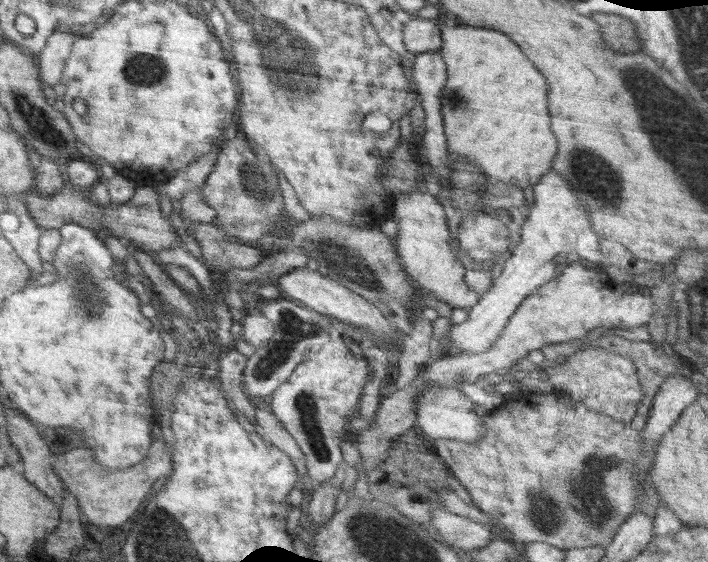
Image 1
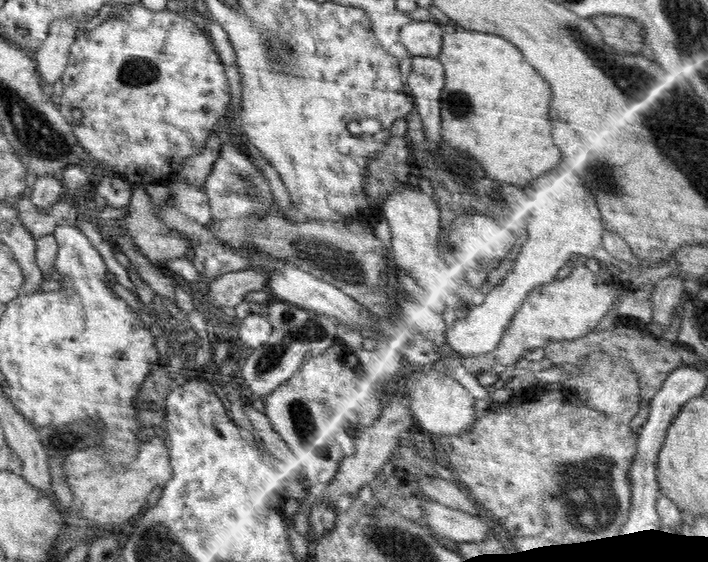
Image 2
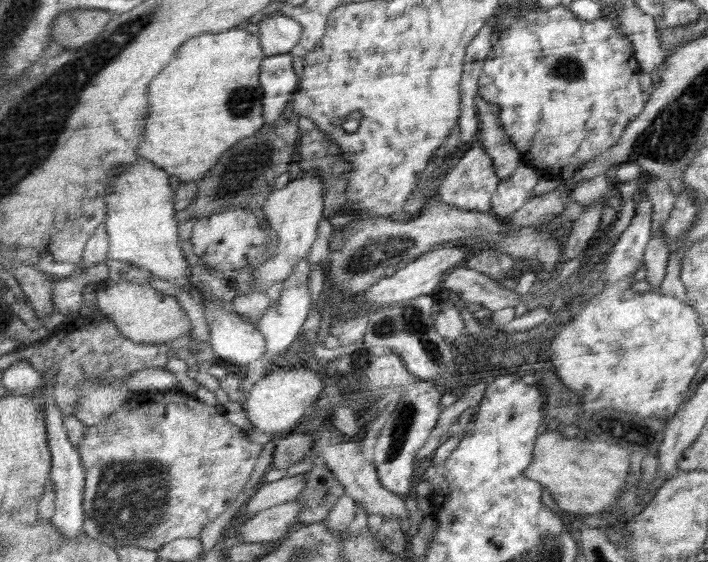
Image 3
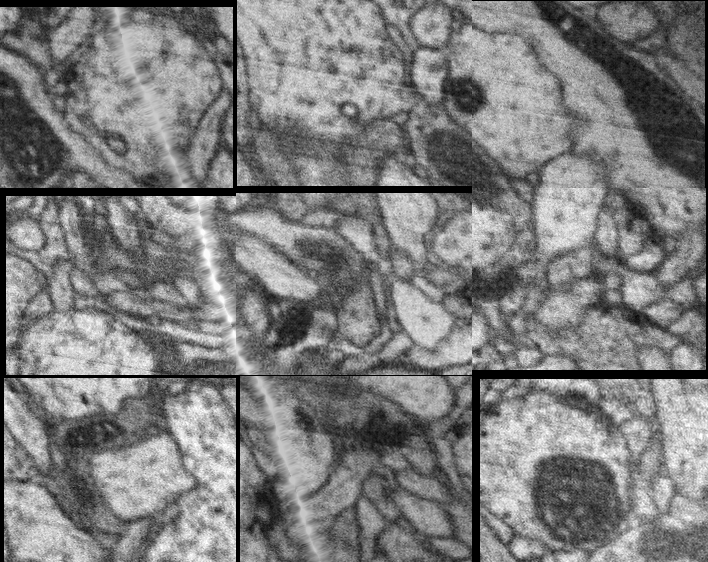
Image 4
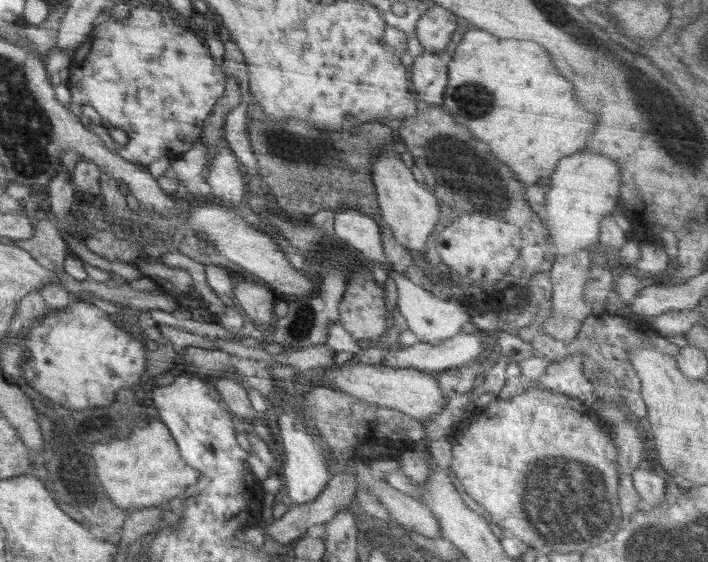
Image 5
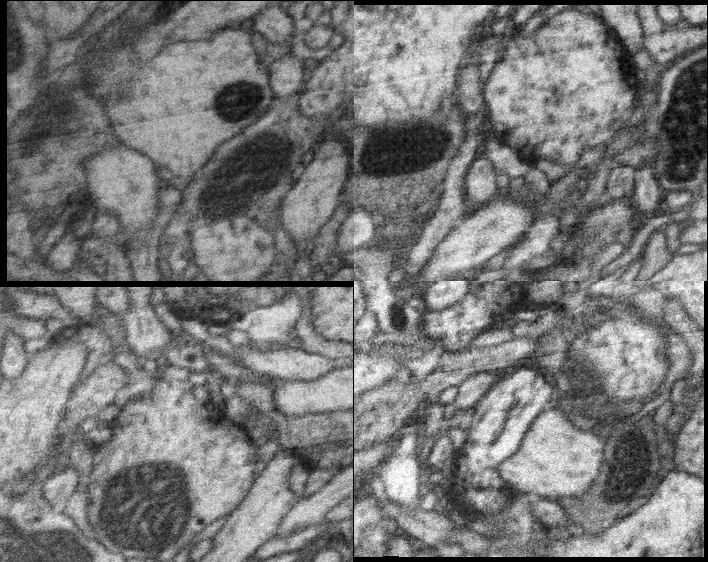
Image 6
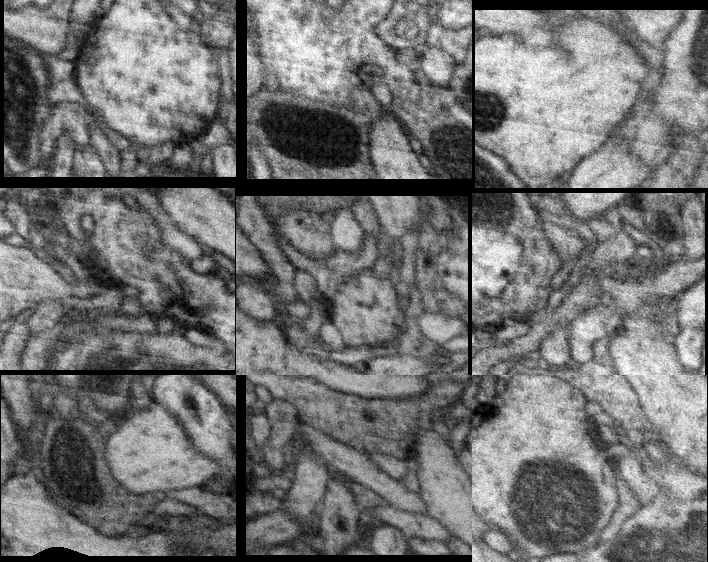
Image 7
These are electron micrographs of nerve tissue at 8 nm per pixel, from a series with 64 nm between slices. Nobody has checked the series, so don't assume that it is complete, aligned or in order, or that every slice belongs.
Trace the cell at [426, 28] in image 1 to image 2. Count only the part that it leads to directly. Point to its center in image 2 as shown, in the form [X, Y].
[424, 39]

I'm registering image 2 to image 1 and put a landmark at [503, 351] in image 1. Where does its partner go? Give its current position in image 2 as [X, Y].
[506, 348]

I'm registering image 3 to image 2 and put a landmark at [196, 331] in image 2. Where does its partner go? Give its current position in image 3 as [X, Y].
[508, 328]

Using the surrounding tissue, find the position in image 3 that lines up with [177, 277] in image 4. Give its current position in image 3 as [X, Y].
[537, 265]

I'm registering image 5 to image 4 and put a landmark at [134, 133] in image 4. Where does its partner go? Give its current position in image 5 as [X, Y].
[136, 123]

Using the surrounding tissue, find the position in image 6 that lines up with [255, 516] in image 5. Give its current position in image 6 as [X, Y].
[448, 510]

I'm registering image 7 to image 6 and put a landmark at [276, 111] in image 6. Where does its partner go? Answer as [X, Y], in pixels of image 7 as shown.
[448, 102]

